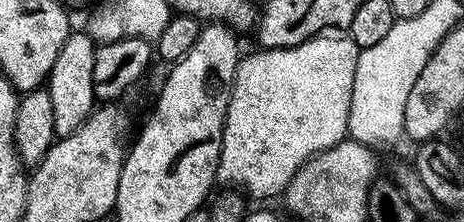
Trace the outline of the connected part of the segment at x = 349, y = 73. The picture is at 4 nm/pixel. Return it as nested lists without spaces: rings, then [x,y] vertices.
[[[321,34],[310,38],[304,44],[290,46],[288,49],[256,50],[256,53],[239,61],[238,70],[232,85],[229,98],[228,112],[225,116],[224,136],[221,142],[221,160],[218,165],[218,182],[228,184],[230,188],[252,194],[256,198],[278,197],[285,191],[286,186],[294,178],[296,172],[310,159],[337,143],[345,141],[349,130],[347,128],[348,116],[351,112],[352,84],[355,82],[356,64],[358,63],[361,47],[357,46],[350,37],[342,34]]]

